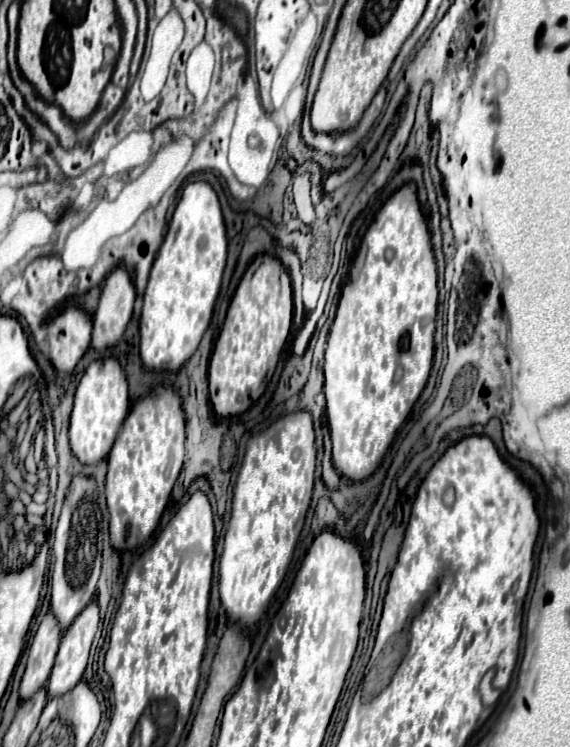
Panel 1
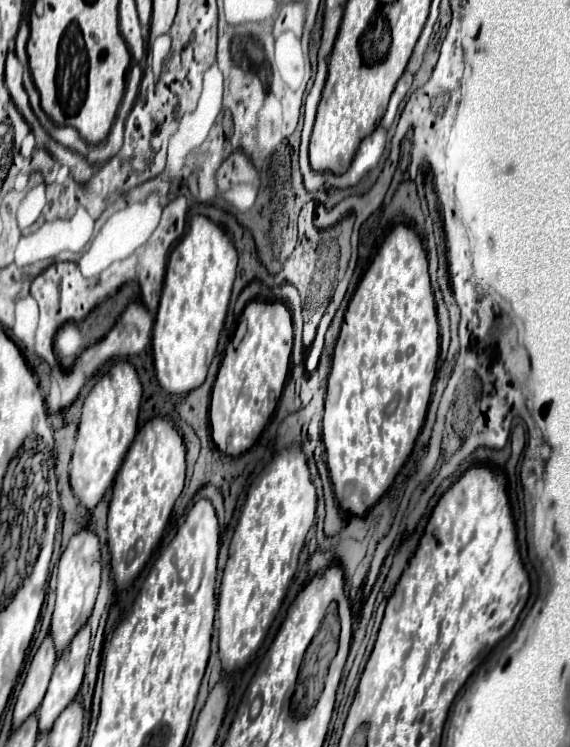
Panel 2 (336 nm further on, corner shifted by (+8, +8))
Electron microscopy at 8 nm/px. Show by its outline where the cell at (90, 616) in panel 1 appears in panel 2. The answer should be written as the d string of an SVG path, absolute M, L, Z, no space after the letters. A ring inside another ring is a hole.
M84 627L84 631L80 631L80 635L72 639L72 647L68 647L68 651L64 651L64 655L56 659L56 667L54 667L48 691L38 709L40 731L50 729L56 717L74 701L82 685L91 647L90 641L90 627Z

